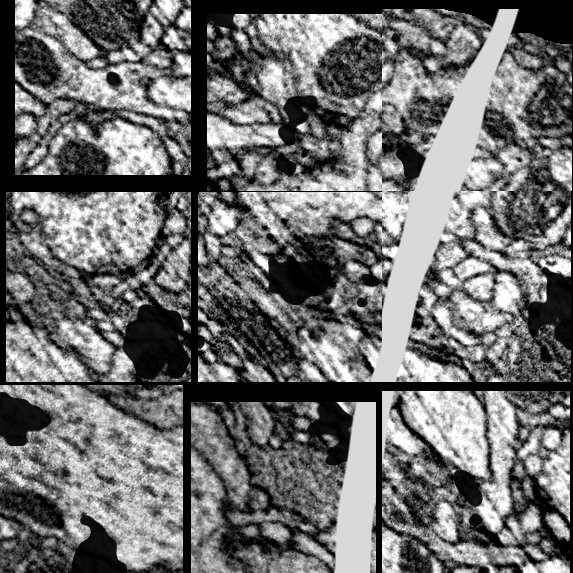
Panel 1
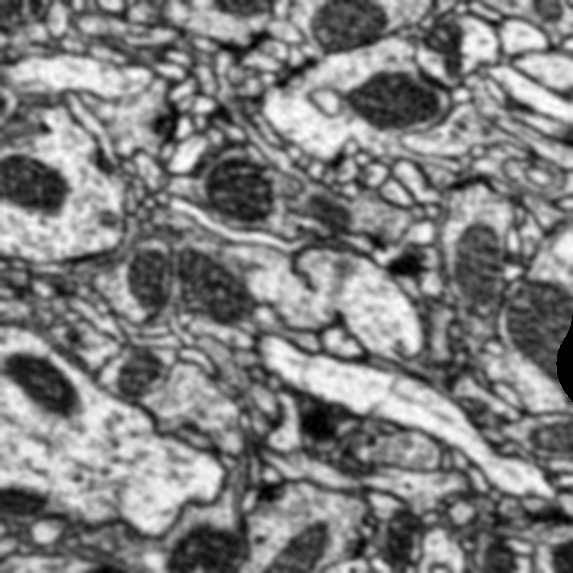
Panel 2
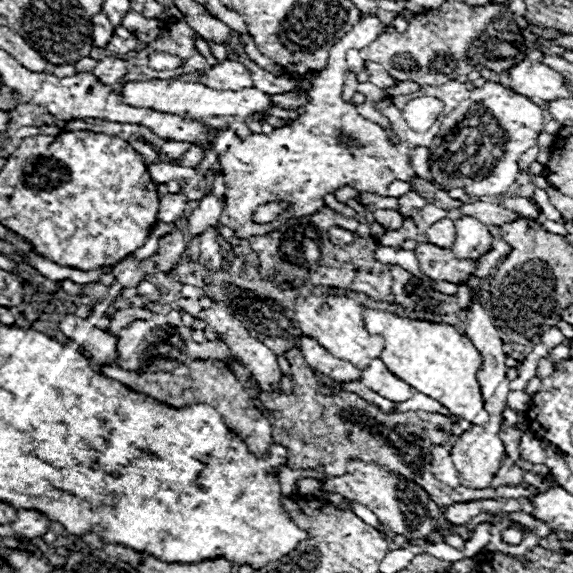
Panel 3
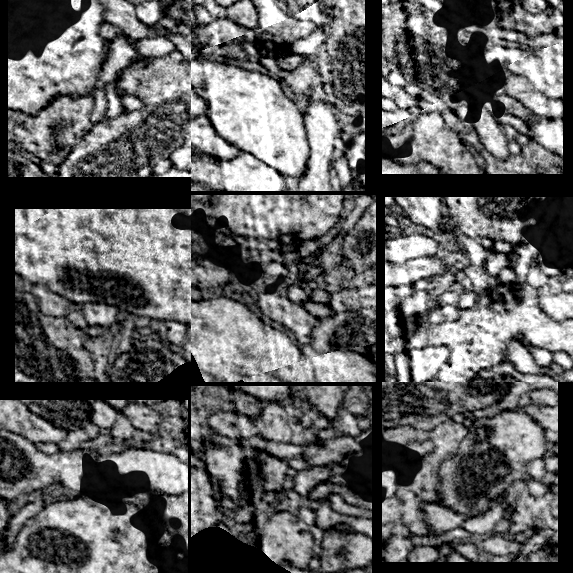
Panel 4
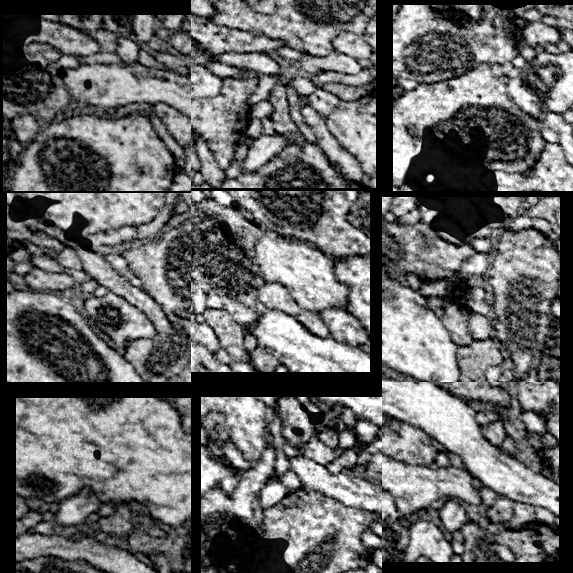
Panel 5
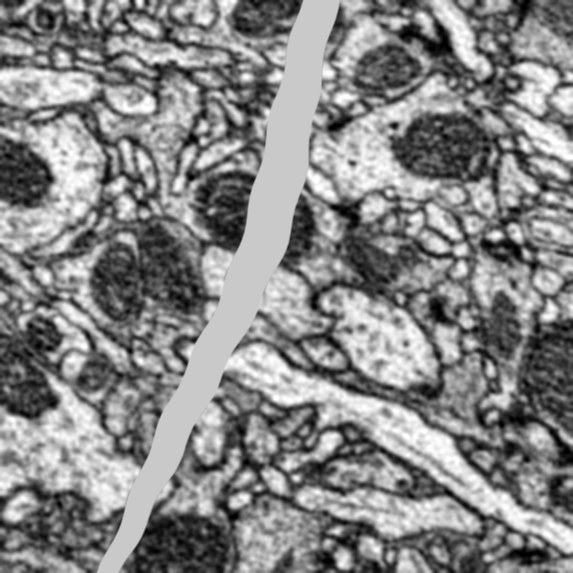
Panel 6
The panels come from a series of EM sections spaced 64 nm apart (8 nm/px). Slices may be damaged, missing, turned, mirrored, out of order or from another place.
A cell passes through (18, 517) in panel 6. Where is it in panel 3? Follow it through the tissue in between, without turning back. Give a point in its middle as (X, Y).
(31, 524)

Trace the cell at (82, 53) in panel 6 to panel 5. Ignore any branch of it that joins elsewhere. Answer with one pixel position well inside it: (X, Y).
(174, 63)

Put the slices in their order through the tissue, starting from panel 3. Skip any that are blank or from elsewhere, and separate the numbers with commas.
3, 1, 4, 2, 5, 6

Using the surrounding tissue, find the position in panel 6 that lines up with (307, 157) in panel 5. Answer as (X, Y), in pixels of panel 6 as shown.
(244, 170)

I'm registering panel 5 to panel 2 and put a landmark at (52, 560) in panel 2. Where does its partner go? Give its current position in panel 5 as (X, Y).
(71, 545)

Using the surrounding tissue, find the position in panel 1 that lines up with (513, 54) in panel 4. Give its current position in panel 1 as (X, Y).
(331, 323)

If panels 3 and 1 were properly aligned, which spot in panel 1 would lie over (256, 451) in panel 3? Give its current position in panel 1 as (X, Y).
(232, 494)

